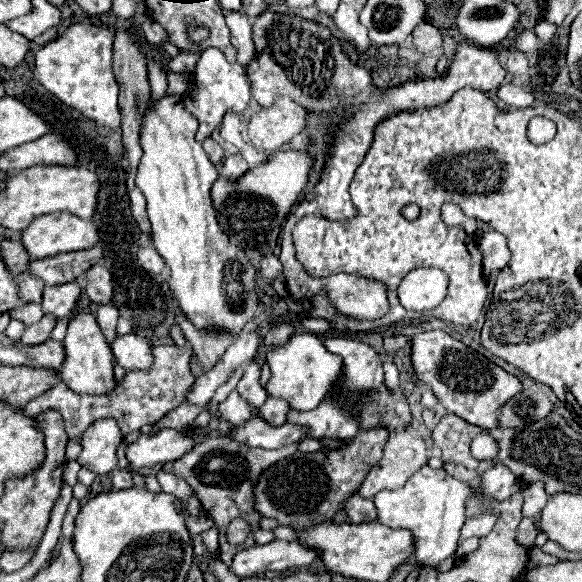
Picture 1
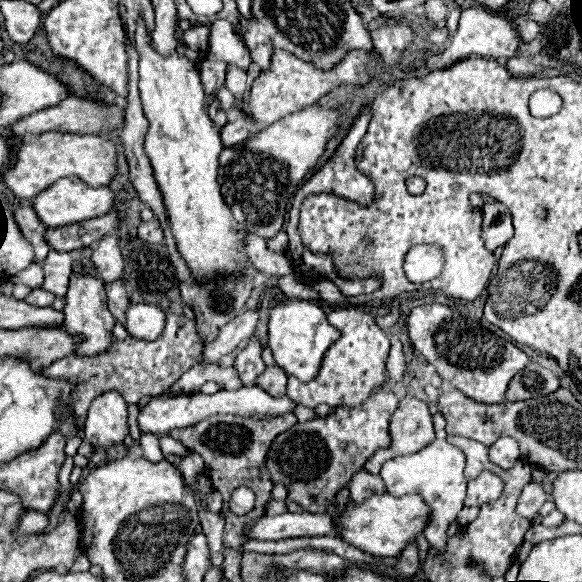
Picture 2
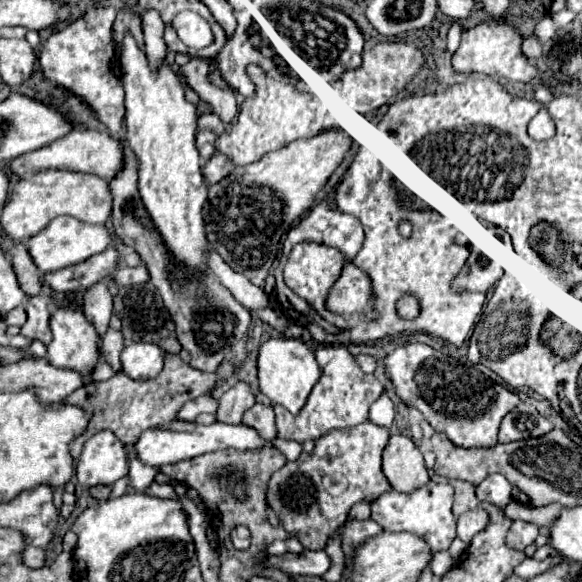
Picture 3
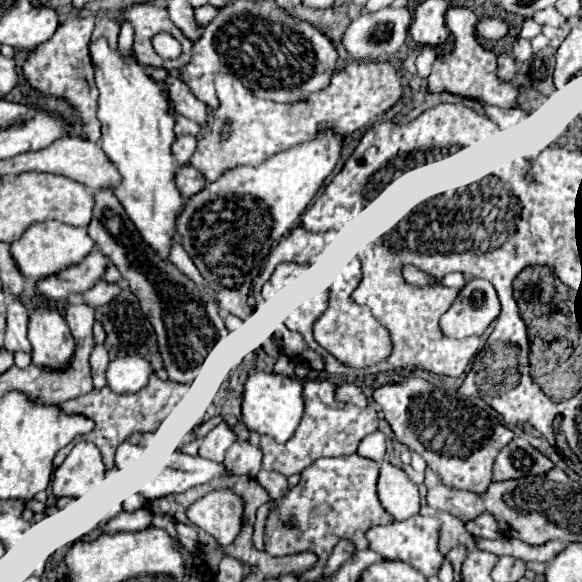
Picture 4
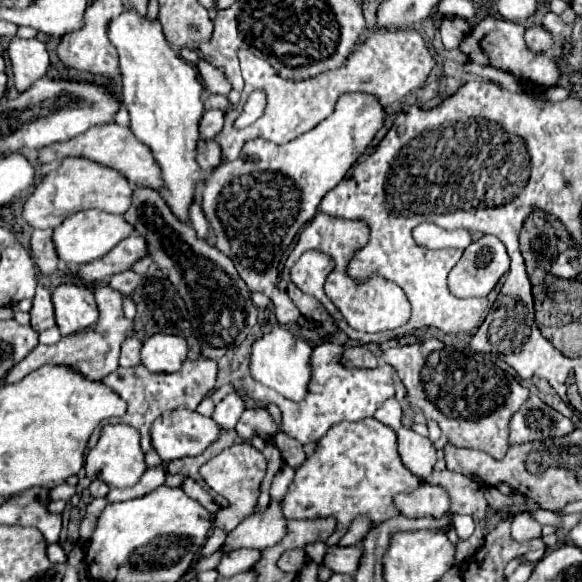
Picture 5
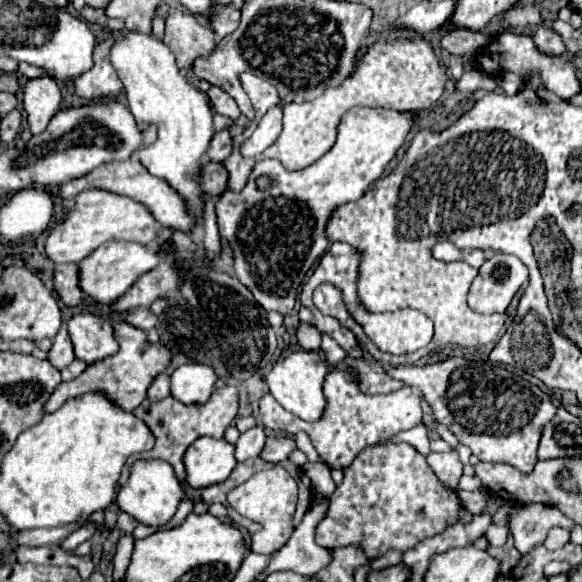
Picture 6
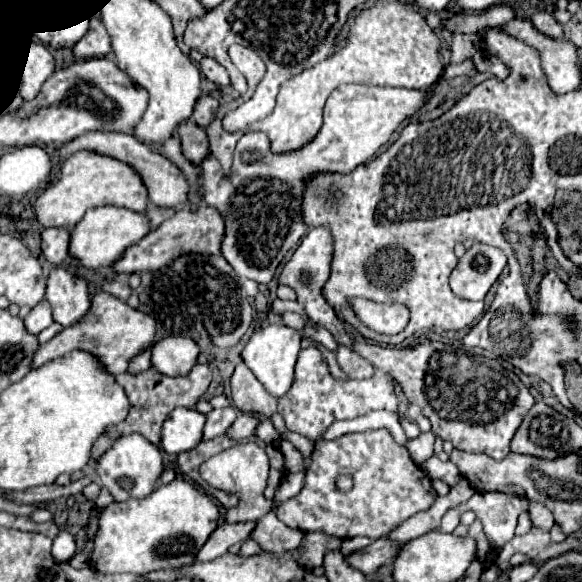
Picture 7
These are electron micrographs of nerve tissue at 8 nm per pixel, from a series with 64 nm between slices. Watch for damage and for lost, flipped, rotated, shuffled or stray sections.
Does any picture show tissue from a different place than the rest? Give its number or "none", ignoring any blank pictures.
none

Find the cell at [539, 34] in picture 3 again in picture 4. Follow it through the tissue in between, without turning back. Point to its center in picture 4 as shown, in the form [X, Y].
[522, 51]

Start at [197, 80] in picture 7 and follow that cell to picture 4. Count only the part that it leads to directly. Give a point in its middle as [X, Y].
[138, 133]

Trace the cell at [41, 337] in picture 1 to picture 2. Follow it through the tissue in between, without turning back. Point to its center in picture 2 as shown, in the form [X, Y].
[39, 298]

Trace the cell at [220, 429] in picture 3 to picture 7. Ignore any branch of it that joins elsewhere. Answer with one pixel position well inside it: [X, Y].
[183, 431]

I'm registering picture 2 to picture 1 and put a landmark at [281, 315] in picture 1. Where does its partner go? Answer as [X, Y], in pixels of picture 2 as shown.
[285, 285]

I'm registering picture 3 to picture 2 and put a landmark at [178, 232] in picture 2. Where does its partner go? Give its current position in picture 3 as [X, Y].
[166, 271]

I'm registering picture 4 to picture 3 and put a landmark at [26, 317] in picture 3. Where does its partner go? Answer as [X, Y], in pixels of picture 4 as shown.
[9, 326]

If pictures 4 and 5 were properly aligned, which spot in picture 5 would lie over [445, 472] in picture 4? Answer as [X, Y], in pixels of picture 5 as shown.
[461, 431]

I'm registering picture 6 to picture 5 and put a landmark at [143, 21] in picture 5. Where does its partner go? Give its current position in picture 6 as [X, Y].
[149, 52]

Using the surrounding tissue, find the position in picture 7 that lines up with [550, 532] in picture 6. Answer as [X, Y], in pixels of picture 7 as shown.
[518, 521]

